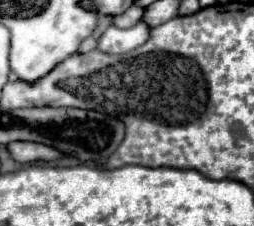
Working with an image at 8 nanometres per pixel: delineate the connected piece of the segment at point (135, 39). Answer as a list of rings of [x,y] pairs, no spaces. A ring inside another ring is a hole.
[[[141,20],[131,28],[117,28],[117,26],[109,26],[97,48],[101,48],[103,52],[113,52],[113,54],[123,54],[123,52],[131,52],[139,46],[143,46],[149,40],[151,34],[151,26]]]

